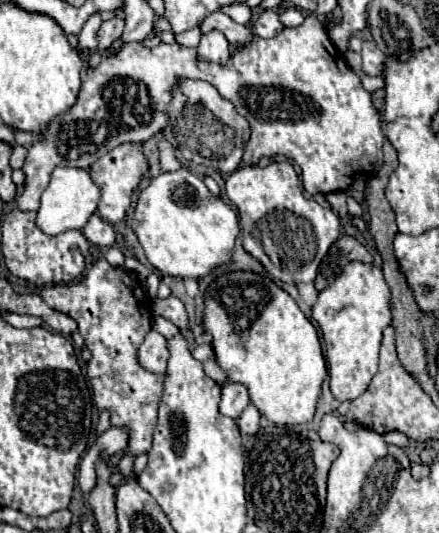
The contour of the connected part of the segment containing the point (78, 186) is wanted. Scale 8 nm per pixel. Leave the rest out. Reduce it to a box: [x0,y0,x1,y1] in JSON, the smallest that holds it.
[37,166,101,234]

